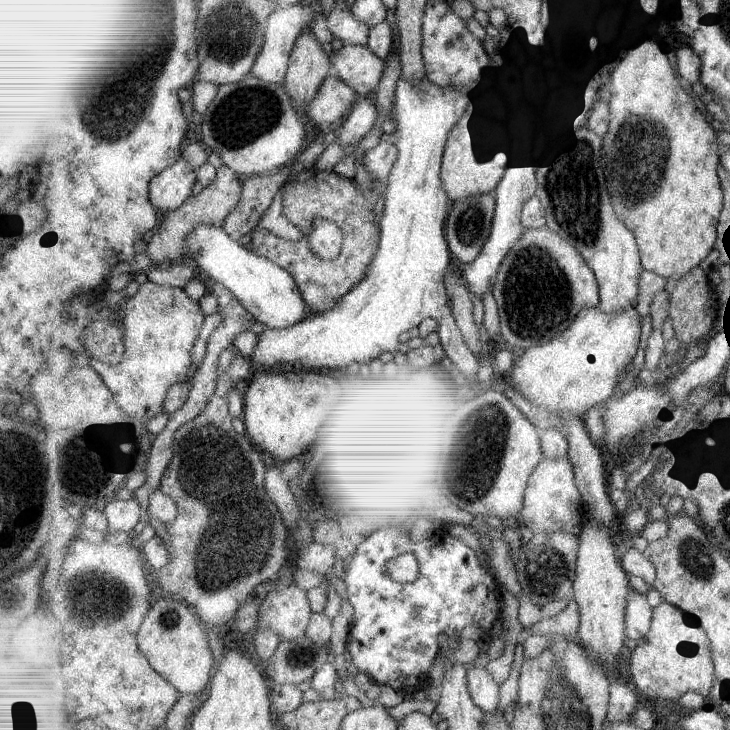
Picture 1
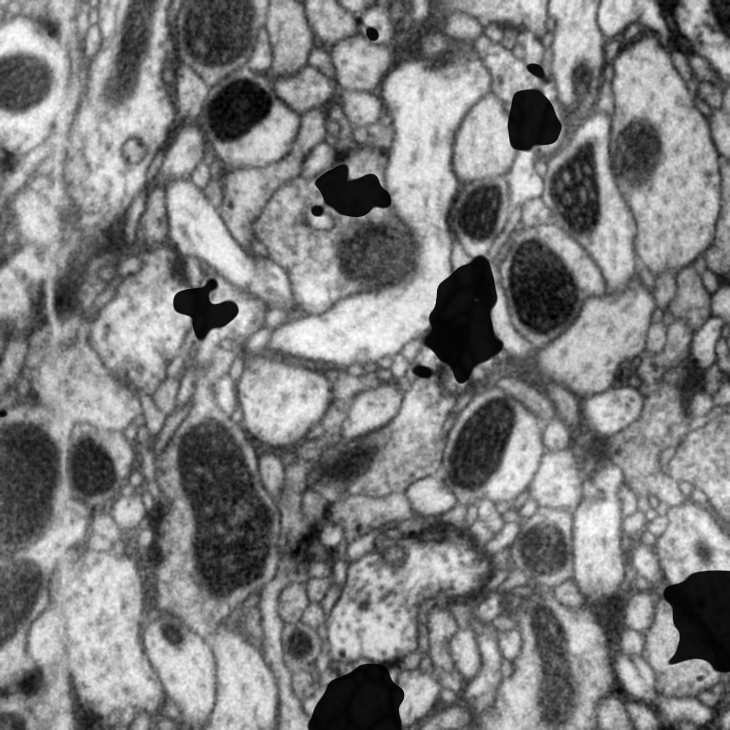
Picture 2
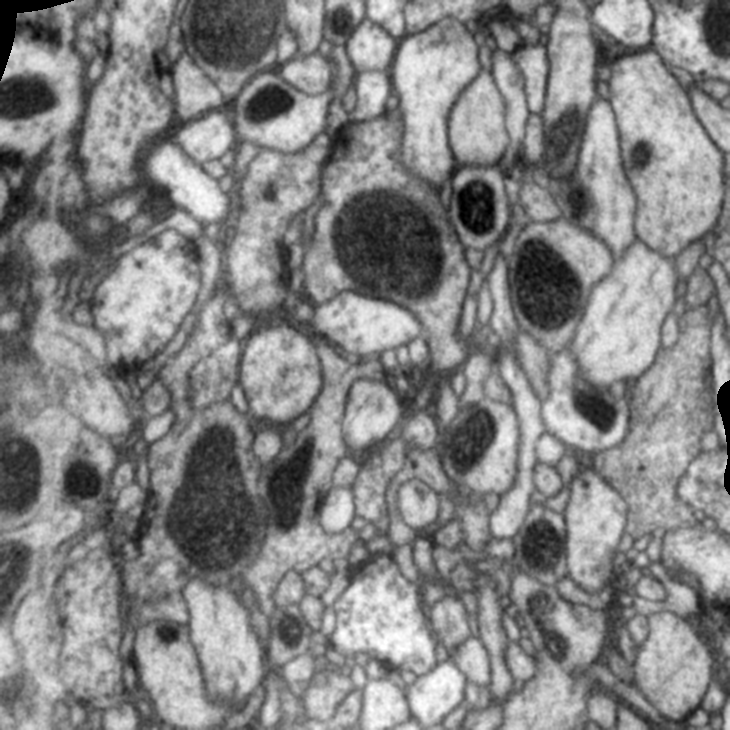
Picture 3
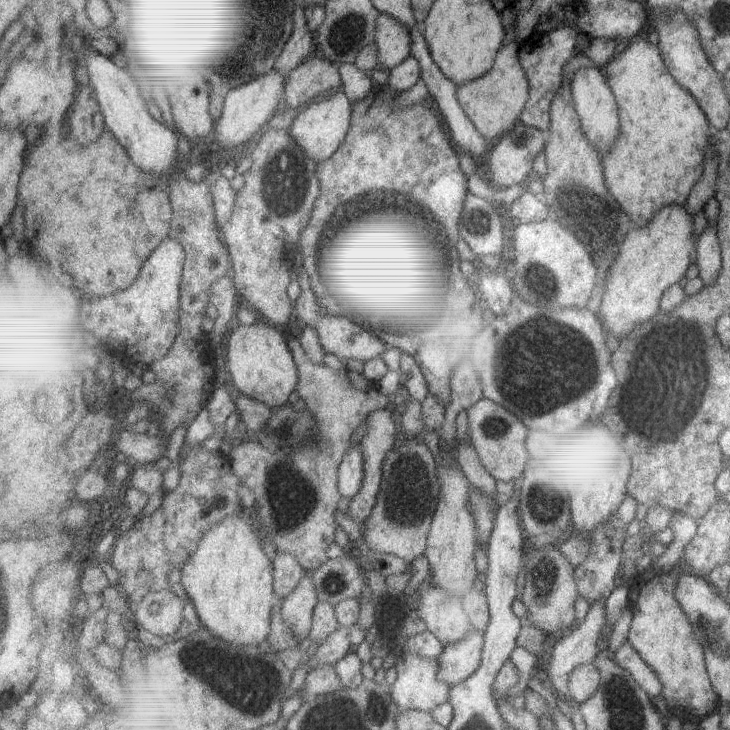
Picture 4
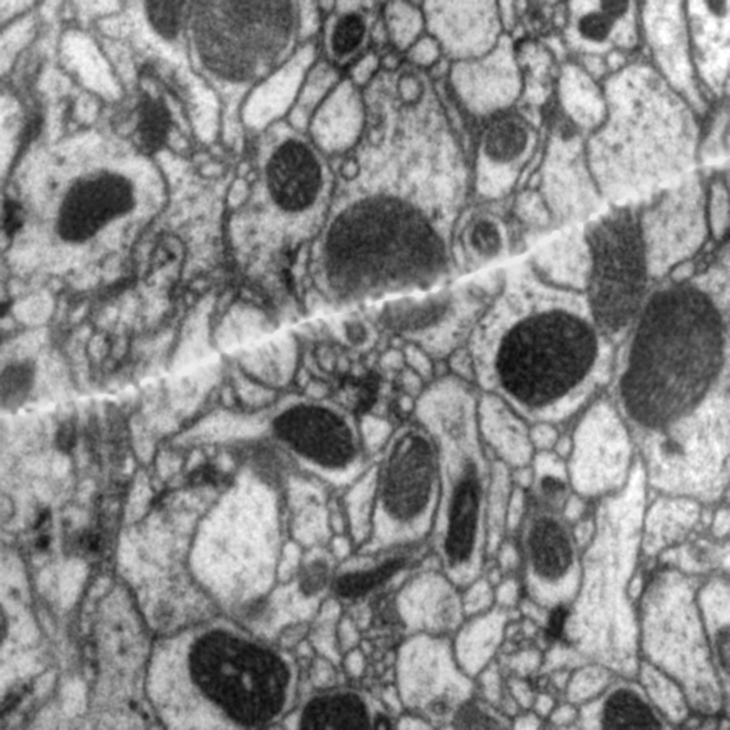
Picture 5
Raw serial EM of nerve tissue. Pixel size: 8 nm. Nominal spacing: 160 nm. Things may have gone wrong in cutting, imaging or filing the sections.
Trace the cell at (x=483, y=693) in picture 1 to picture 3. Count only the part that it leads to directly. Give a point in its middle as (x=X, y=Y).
(x=473, y=659)

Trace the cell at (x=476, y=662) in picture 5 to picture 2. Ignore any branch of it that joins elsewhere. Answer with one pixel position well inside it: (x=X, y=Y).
(x=414, y=695)

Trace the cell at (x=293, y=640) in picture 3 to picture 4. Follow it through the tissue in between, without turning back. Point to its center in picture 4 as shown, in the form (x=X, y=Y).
(x=297, y=610)

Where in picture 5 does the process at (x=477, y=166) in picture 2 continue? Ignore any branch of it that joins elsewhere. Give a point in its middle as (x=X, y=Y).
(x=484, y=88)

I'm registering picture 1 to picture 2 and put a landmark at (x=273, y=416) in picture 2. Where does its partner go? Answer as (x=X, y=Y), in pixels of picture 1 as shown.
(x=276, y=416)

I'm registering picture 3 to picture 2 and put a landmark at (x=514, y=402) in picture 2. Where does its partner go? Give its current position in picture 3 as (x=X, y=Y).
(x=502, y=407)

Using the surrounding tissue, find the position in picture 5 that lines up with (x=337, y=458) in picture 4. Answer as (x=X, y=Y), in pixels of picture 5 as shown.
(x=345, y=453)

